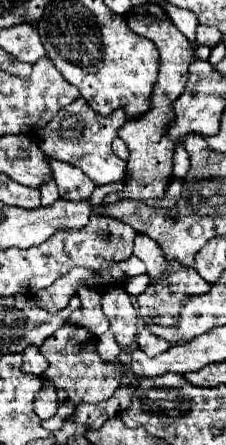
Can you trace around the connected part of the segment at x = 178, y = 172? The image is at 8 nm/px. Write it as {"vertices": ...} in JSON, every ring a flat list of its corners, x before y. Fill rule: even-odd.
{"vertices":[[181,145,175,149,175,157,173,157,173,175,177,179,183,179,189,171,189,157,187,153,181,149]]}

